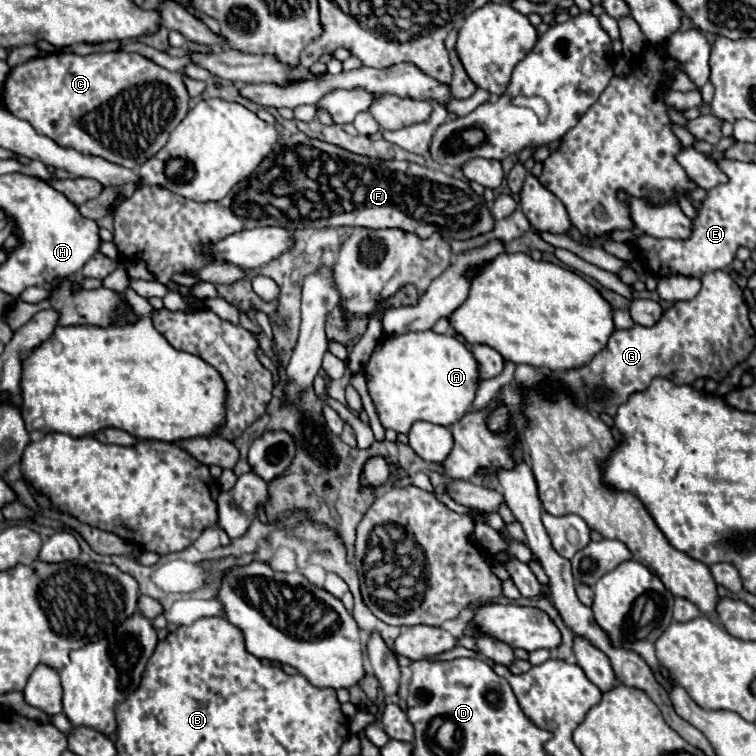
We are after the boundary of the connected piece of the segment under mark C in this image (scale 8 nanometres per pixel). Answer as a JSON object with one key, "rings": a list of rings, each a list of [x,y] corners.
{"rings":[[[56,52],[36,56],[26,64],[14,66],[4,82],[2,102],[10,114],[30,122],[38,134],[48,136],[62,148],[74,148],[86,156],[100,156],[114,164],[136,168],[168,142],[172,130],[188,112],[190,96],[180,72],[170,72],[138,52],[108,52],[90,56]]]}

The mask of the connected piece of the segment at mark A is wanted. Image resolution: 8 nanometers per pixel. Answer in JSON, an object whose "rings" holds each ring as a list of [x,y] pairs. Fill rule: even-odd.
{"rings":[[[432,330],[410,332],[404,336],[378,342],[370,360],[364,366],[364,374],[366,374],[368,390],[382,426],[392,428],[396,432],[404,432],[404,434],[410,430],[410,424],[416,420],[426,420],[440,426],[450,426],[458,422],[472,408],[476,390],[480,386],[478,362],[474,354],[466,348],[466,344],[460,342],[456,336],[436,334]]]}

